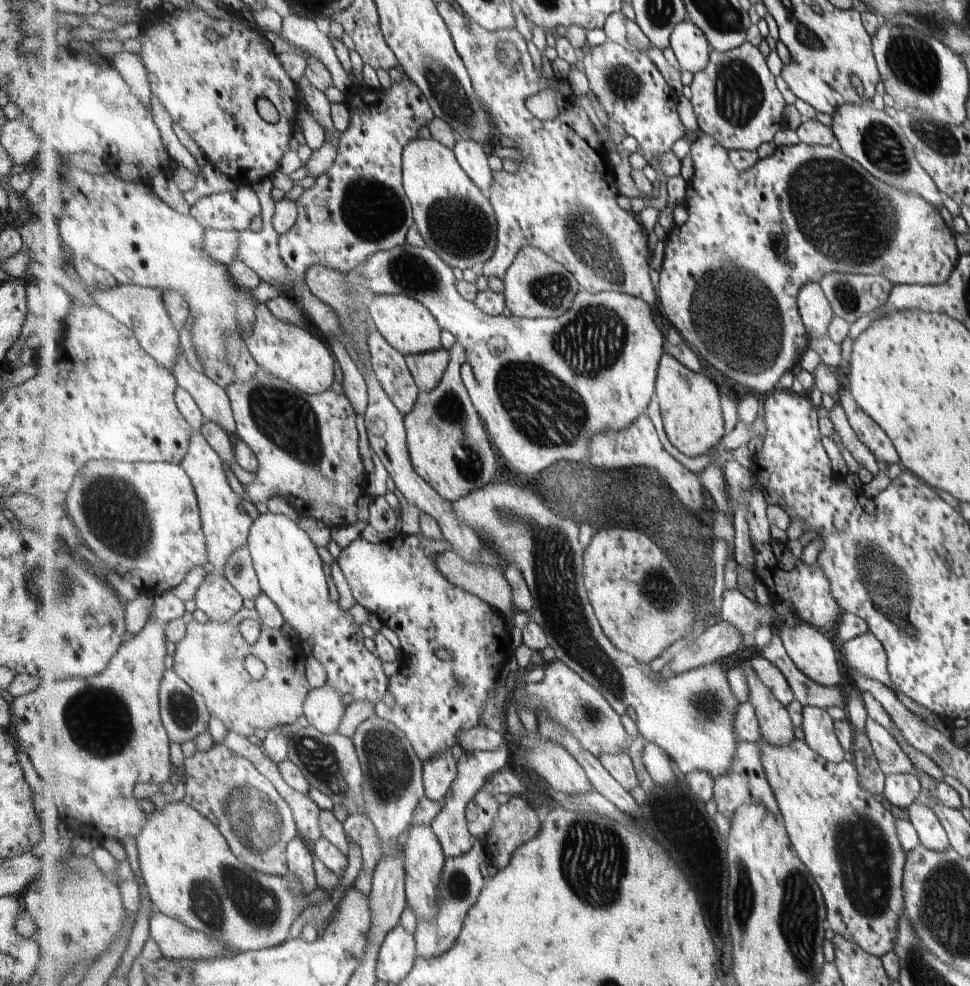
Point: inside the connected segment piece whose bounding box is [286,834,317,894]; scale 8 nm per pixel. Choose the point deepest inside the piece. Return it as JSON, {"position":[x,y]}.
{"position":[300,861]}

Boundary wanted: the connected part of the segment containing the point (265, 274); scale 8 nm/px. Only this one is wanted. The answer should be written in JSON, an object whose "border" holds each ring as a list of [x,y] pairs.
{"border":[[[271,178],[259,180],[253,184],[254,189],[258,192],[262,204],[262,217],[264,218],[264,227],[259,232],[253,232],[249,229],[240,231],[240,243],[238,248],[238,258],[252,269],[261,280],[278,286],[288,280],[290,276],[290,268],[285,264],[280,253],[280,234],[274,227],[274,216],[276,213],[276,202],[271,196],[271,190],[274,189],[274,182]]]}

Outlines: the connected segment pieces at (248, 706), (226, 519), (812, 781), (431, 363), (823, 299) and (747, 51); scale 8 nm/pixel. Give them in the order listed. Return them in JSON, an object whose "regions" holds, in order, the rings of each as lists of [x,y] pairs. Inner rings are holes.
{"regions":[[[[243,607],[227,622],[209,619],[203,623],[193,619],[188,623],[186,635],[176,642],[173,655],[173,670],[203,695],[210,716],[219,718],[228,731],[242,737],[255,734],[257,728],[268,732],[279,725],[297,724],[312,689],[306,673],[308,648],[290,640],[280,629],[263,624],[256,642],[249,644],[239,626],[245,618],[259,621],[260,614],[256,608]],[[249,654],[265,664],[261,681],[254,681],[245,670],[245,658]]],[[[200,431],[193,434],[190,450],[186,458],[182,460],[181,466],[190,476],[198,496],[203,528],[208,542],[209,562],[214,566],[215,573],[223,574],[229,556],[238,548],[247,546],[250,528],[260,515],[259,510],[253,506],[249,498],[239,498],[233,492],[233,488],[227,482],[227,472],[223,468],[223,461]]],[[[763,736],[755,743],[760,746],[765,772],[776,794],[793,849],[819,880],[827,906],[827,926],[833,933],[842,934],[845,940],[855,941],[872,955],[880,957],[893,951],[905,908],[905,898],[901,898],[901,868],[904,868],[903,858],[906,856],[898,832],[895,832],[895,818],[889,814],[887,804],[879,802],[863,786],[856,765],[850,761],[828,761],[804,739],[796,738],[790,743],[778,745]]],[[[443,347],[436,351],[406,357],[419,392],[431,392],[439,386],[448,364],[451,362],[451,357],[451,350],[447,351]]],[[[819,282],[807,283],[798,294],[798,307],[811,338],[828,336],[834,308]]],[[[749,41],[727,52],[712,48],[708,67],[692,74],[692,80],[688,86],[691,92],[689,101],[698,129],[685,132],[684,138],[690,140],[691,146],[703,136],[712,136],[727,150],[757,150],[761,144],[773,142],[779,131],[789,127],[784,115],[785,108],[787,108],[785,96],[779,92],[775,76],[771,74],[765,56],[761,54],[757,46]]]]}

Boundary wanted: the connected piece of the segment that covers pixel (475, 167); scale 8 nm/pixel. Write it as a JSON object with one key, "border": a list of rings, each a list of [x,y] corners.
{"border":[[[458,136],[453,150],[471,180],[489,196],[494,181],[494,171],[489,166],[490,152],[480,142],[461,136]]]}

